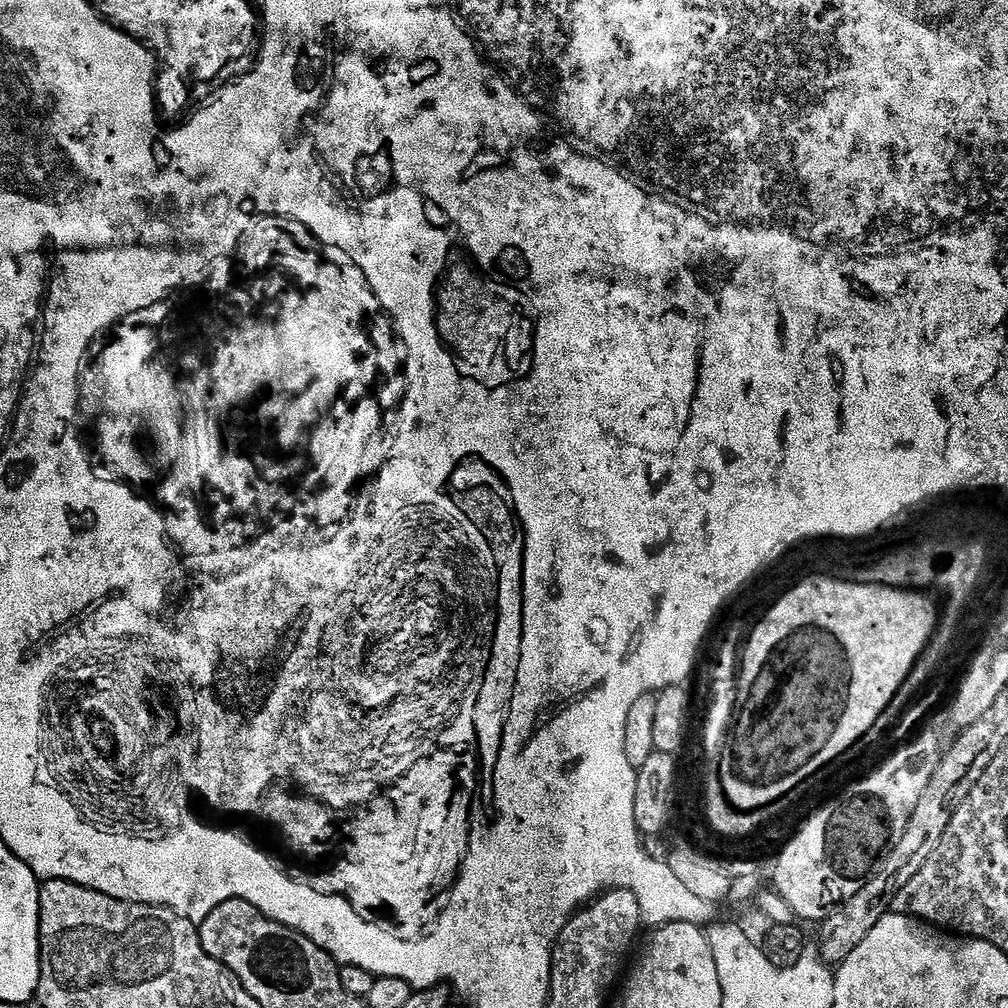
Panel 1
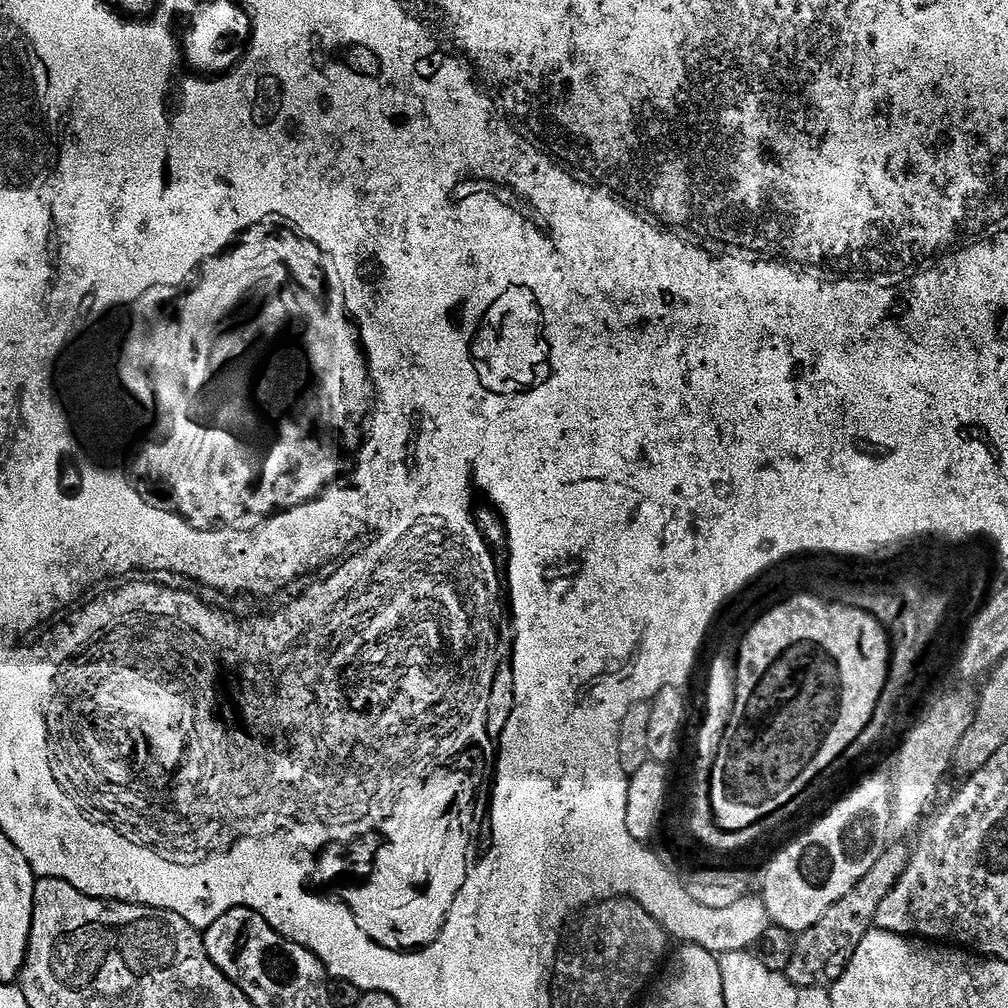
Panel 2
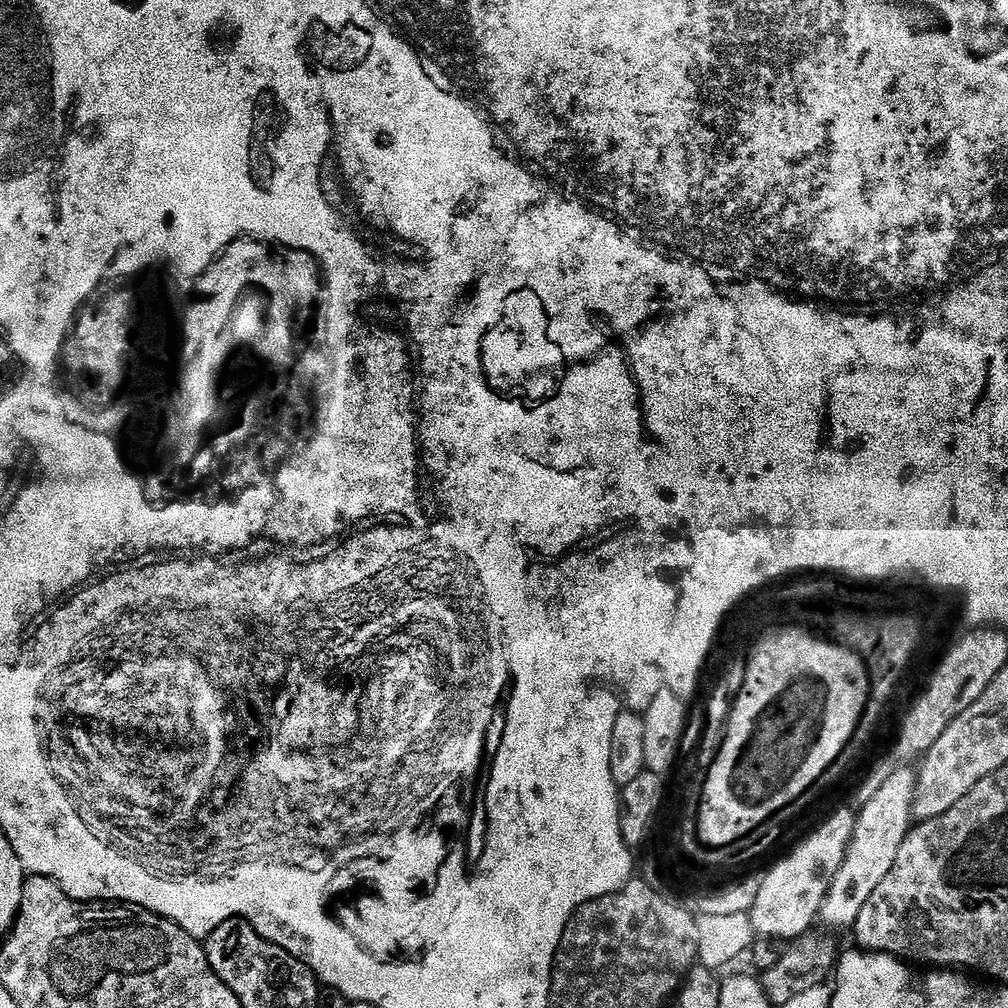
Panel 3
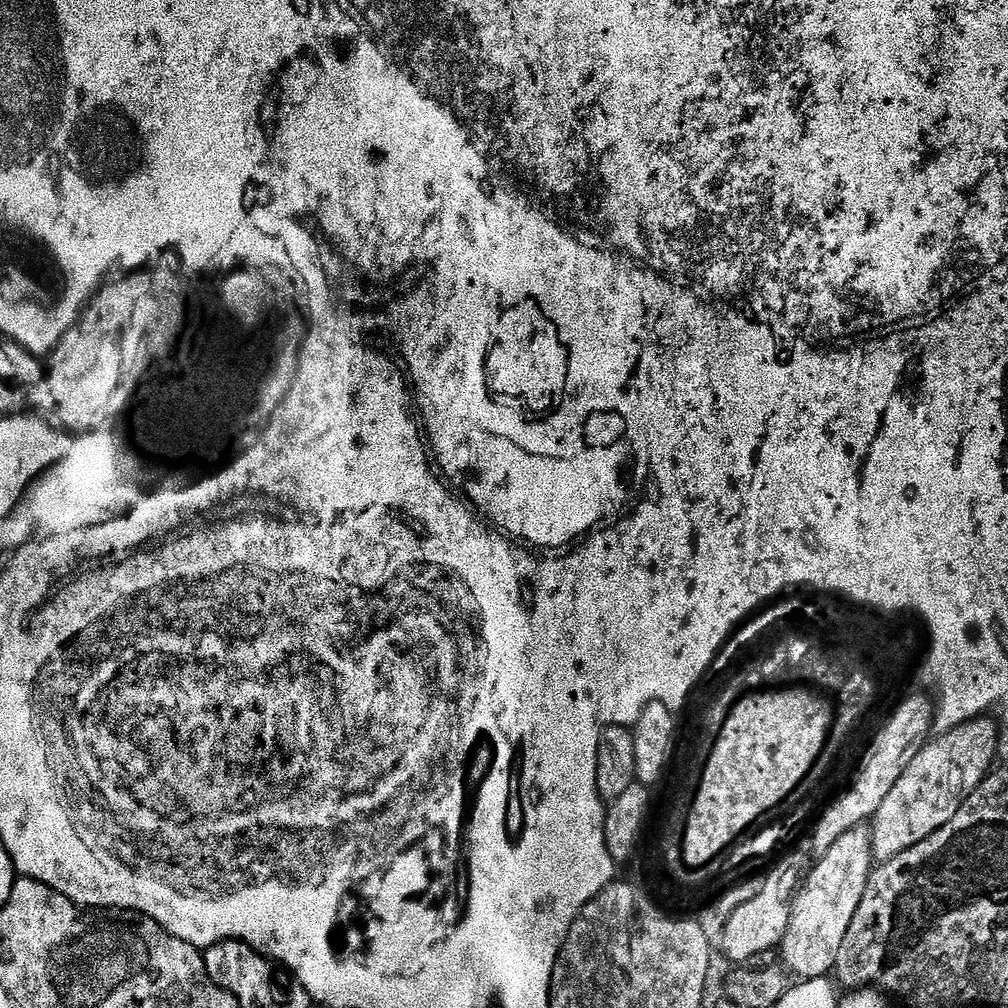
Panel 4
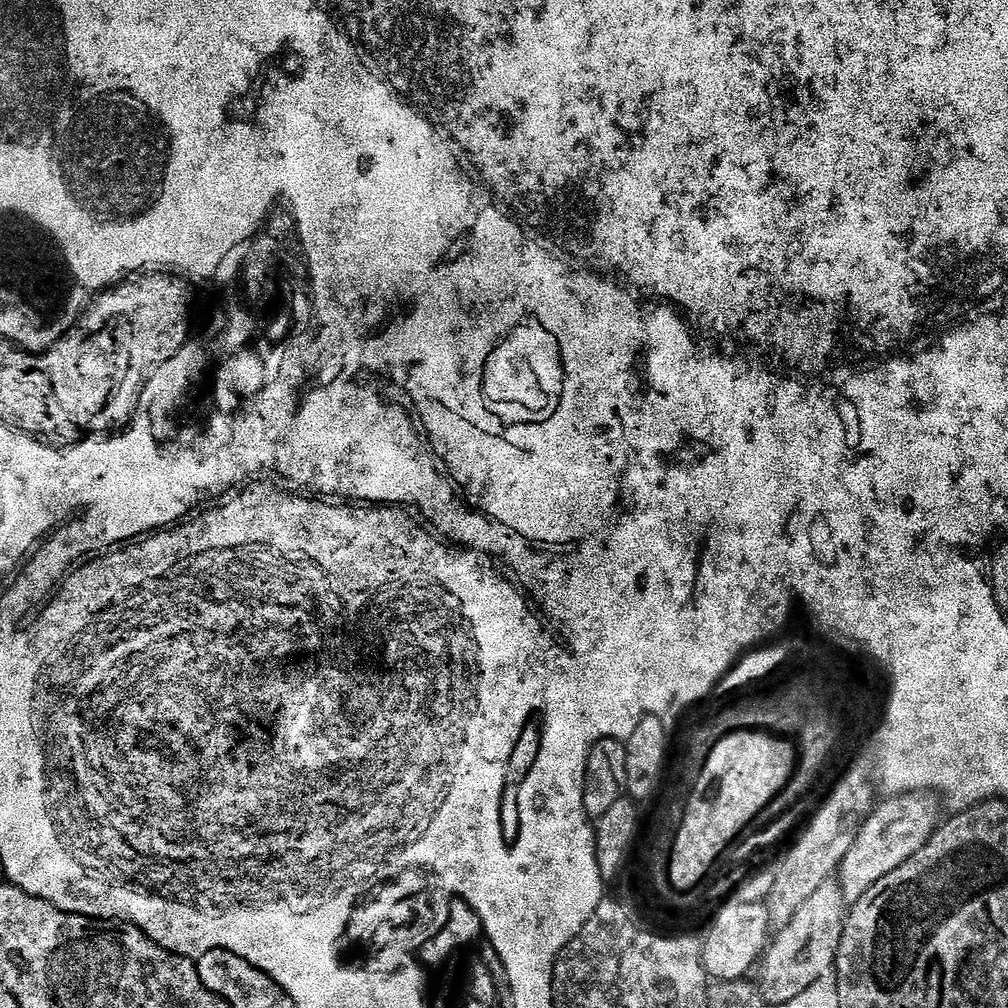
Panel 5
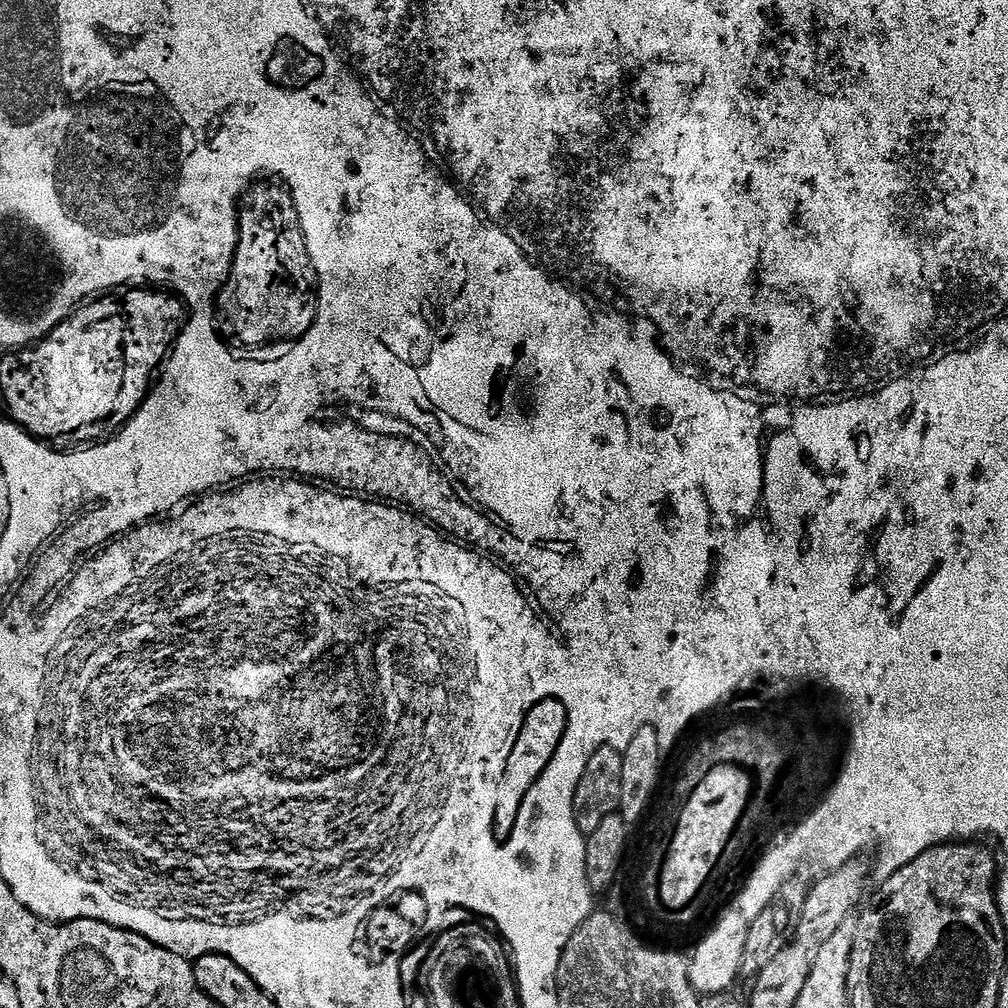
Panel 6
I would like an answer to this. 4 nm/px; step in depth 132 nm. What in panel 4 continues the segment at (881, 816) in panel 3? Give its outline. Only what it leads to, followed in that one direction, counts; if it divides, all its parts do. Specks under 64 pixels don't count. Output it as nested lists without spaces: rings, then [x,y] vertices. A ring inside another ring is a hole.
[[[863,824],[842,834],[807,873],[793,897],[791,916],[780,947],[781,961],[791,975],[796,974],[802,980],[821,979],[835,969],[839,947],[862,902],[873,867],[872,831],[869,825]]]

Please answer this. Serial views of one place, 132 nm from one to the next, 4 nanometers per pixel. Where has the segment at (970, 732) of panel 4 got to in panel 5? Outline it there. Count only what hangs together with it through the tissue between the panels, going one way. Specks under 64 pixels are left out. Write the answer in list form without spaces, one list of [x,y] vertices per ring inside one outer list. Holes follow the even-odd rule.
[[[924,790],[893,794],[881,799],[873,807],[872,813],[865,820],[865,828],[854,838],[854,846],[850,846],[850,854],[846,854],[840,863],[838,881],[845,905],[851,906],[878,882],[890,870],[898,870],[902,862],[906,862],[922,846],[926,846],[928,839],[936,833],[941,823],[940,808],[936,805],[935,795]]]

